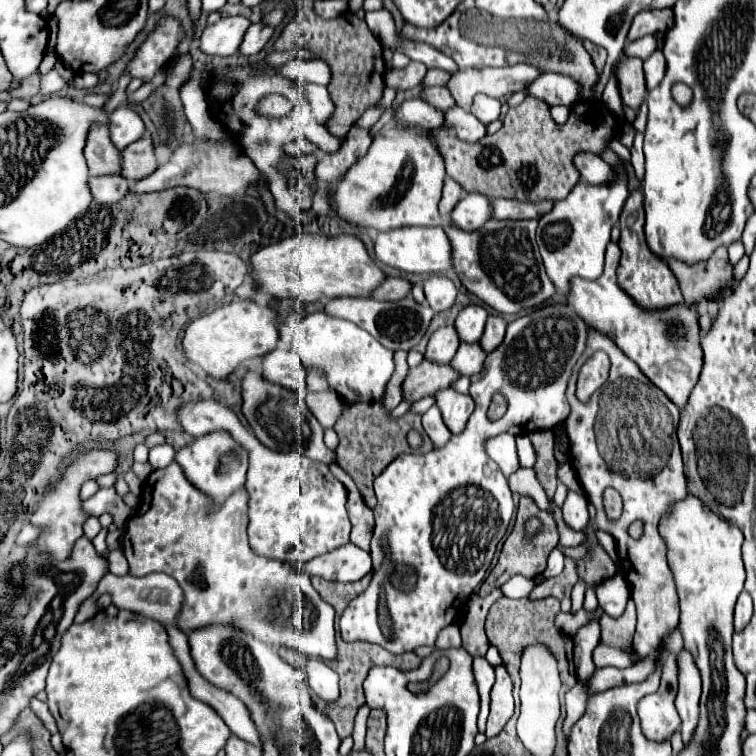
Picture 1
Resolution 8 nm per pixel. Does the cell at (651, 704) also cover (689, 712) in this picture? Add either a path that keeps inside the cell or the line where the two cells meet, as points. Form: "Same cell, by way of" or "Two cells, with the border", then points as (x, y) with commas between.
Two cells, with the border (678, 652), (679, 686), (678, 693), (675, 699), (675, 705), (682, 721), (680, 730)

